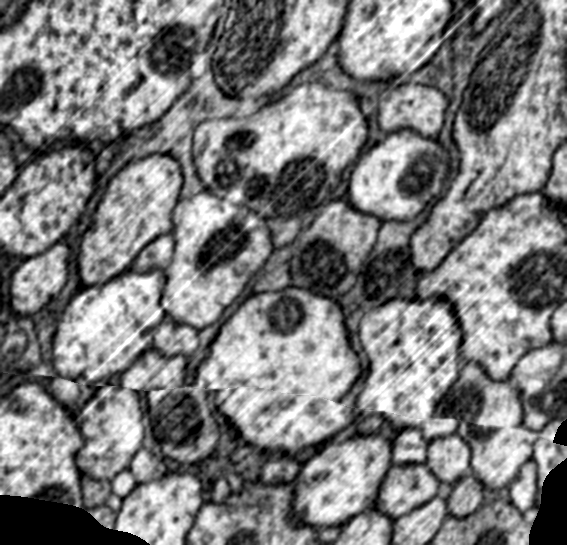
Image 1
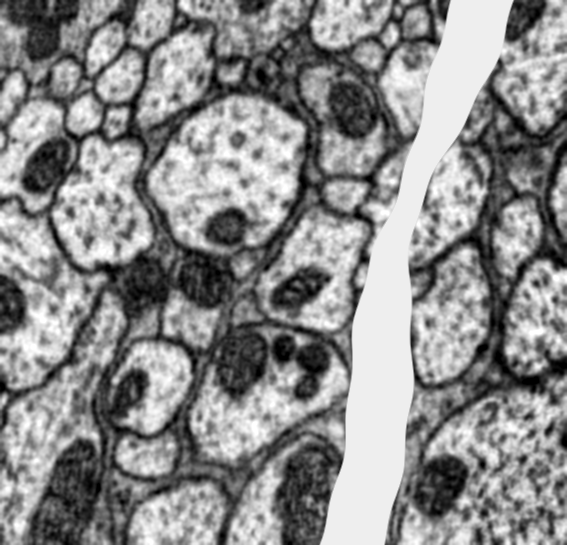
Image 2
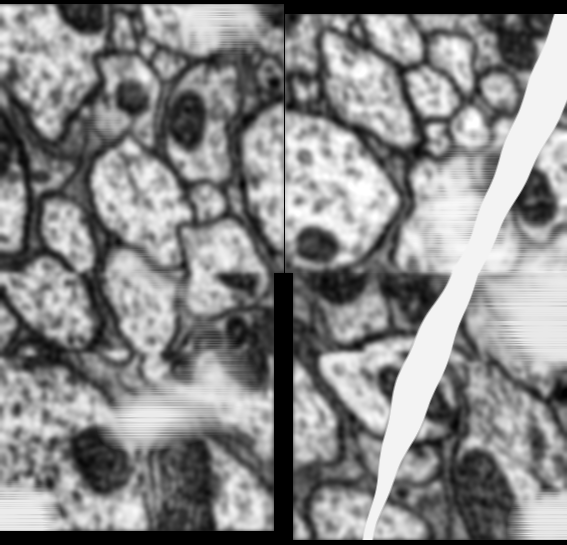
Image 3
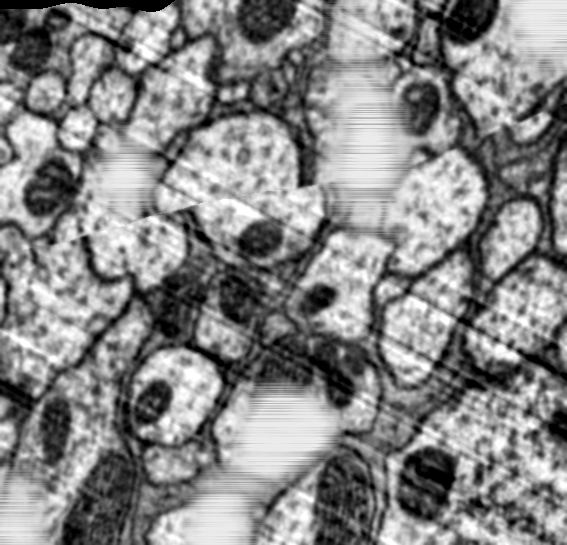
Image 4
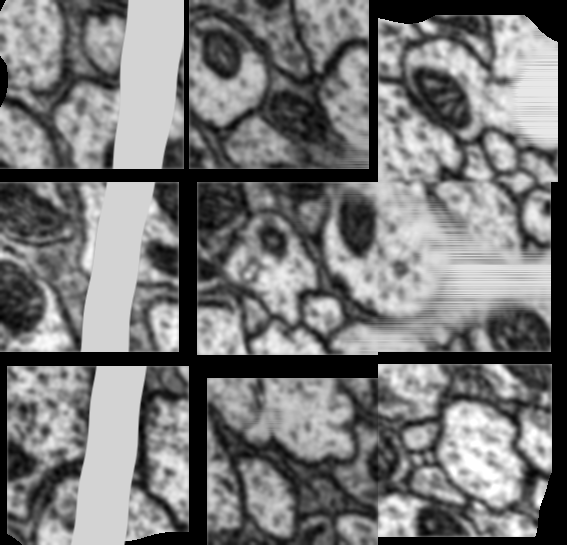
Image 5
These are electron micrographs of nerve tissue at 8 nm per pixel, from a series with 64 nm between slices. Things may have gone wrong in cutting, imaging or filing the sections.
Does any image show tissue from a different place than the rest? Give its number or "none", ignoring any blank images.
none

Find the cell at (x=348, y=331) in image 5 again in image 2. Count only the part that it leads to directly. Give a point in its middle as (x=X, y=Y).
(x=354, y=133)

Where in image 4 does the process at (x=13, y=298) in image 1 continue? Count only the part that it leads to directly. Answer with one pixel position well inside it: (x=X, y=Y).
(x=515, y=233)

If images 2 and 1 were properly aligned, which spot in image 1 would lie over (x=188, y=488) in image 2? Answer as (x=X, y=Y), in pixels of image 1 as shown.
(x=381, y=65)

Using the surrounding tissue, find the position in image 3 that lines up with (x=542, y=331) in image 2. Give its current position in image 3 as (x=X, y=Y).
(x=52, y=302)

